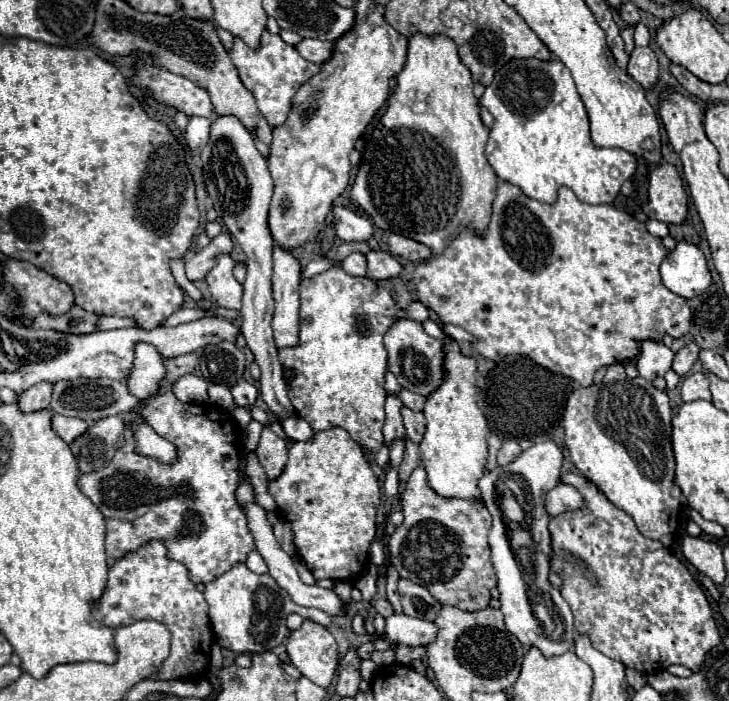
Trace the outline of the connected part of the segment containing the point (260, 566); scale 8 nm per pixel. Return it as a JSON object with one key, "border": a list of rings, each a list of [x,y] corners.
{"border":[[[255,550],[255,552],[251,552],[249,556],[247,556],[247,568],[251,570],[251,572],[255,572],[255,574],[267,574],[267,564],[265,564],[265,560],[263,560],[263,556]]]}

